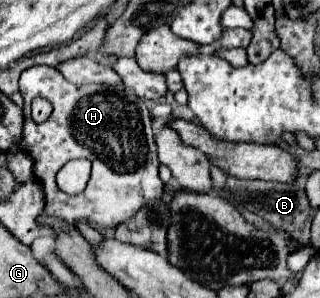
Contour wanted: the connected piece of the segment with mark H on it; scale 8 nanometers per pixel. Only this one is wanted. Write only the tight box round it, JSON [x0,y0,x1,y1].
[19,66,163,226]

